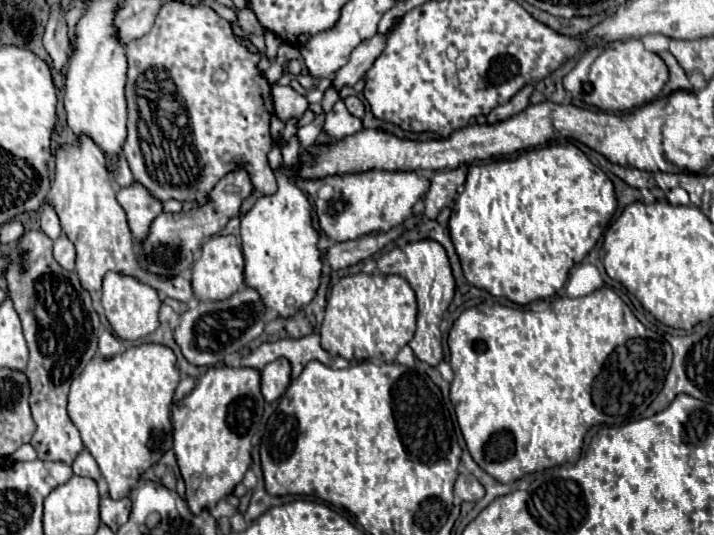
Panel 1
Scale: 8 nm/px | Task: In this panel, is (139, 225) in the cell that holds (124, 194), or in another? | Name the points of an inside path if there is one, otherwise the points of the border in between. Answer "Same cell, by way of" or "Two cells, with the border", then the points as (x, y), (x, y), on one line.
Same cell, by way of (137, 214)

